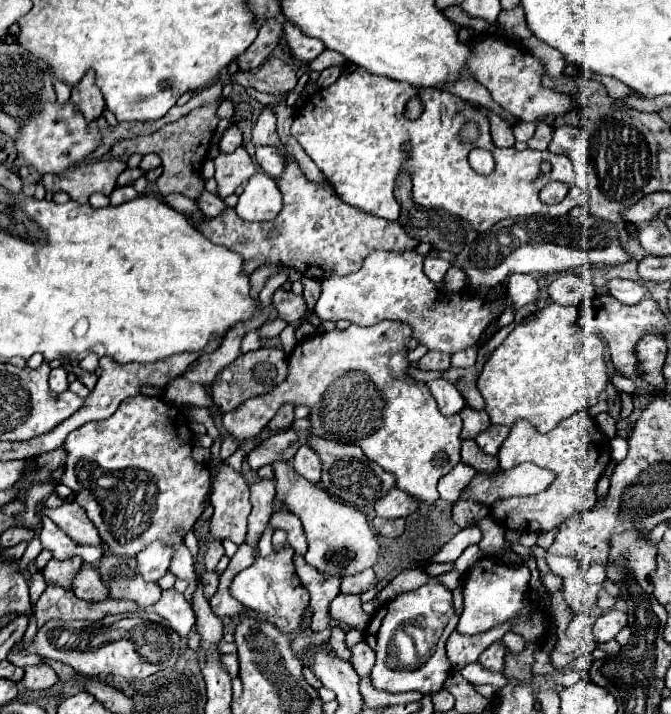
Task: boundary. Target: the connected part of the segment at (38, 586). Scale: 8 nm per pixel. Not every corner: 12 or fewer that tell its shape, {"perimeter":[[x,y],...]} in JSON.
{"perimeter":[[34,564],[28,570],[32,574],[30,580],[30,602],[38,600],[44,594],[44,582],[40,570]]}

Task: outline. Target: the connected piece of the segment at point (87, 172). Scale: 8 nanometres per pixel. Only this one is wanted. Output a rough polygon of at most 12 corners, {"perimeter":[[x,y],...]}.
{"perimeter":[[122,160],[80,164],[64,178],[46,174],[50,192],[64,190],[86,204],[94,192],[108,196]]}

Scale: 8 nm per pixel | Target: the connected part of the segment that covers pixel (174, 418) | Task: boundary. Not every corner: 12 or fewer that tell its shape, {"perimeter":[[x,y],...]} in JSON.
{"perimeter":[[124,400],[70,432],[60,482],[110,552],[172,542],[184,534],[210,472],[182,412]]}

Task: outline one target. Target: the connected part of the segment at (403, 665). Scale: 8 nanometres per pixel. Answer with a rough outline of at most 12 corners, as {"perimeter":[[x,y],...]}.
{"perimeter":[[436,578],[402,592],[364,632],[372,686],[438,692],[460,616]]}

